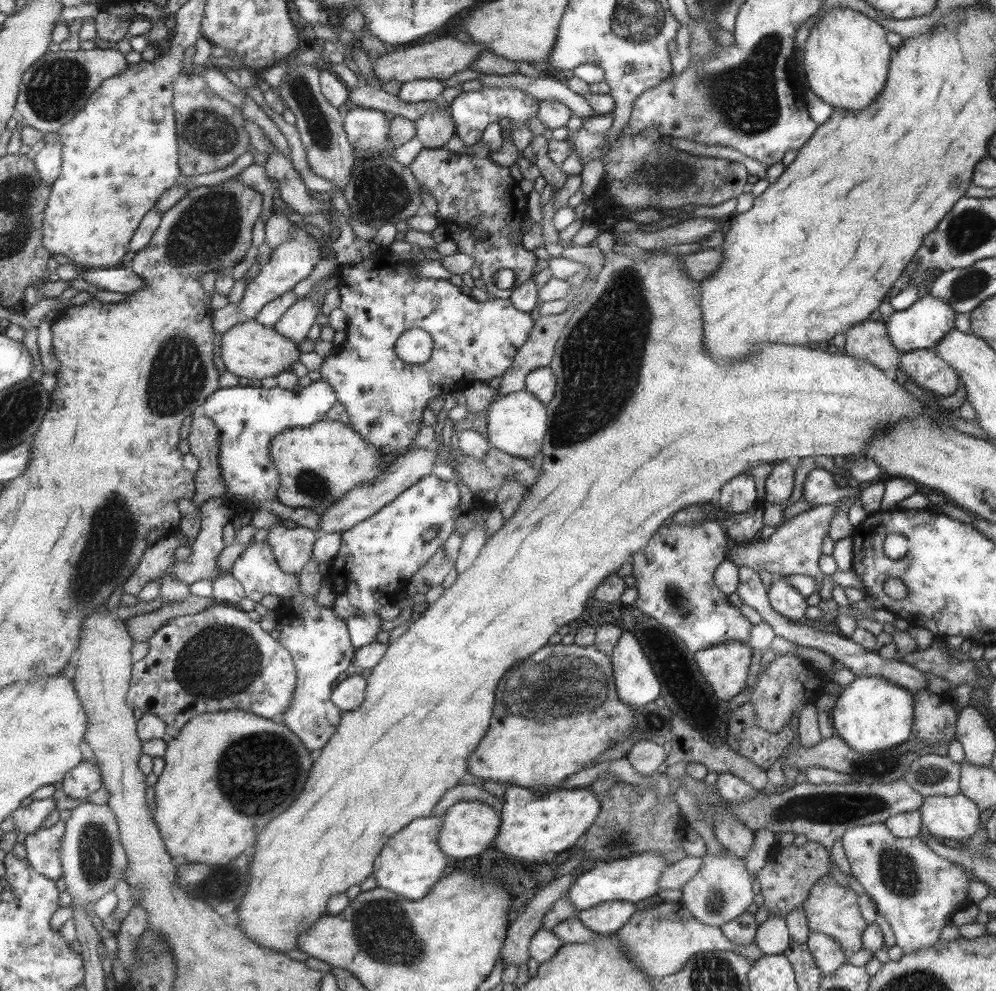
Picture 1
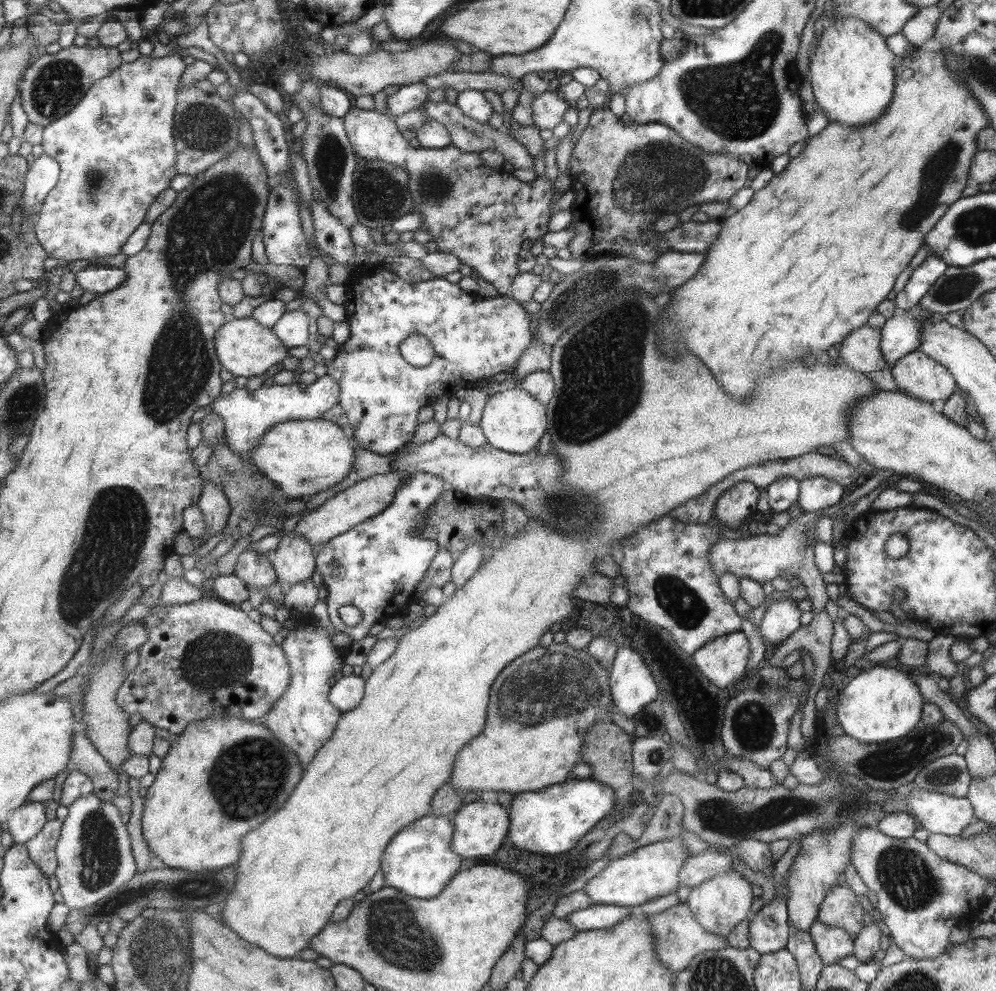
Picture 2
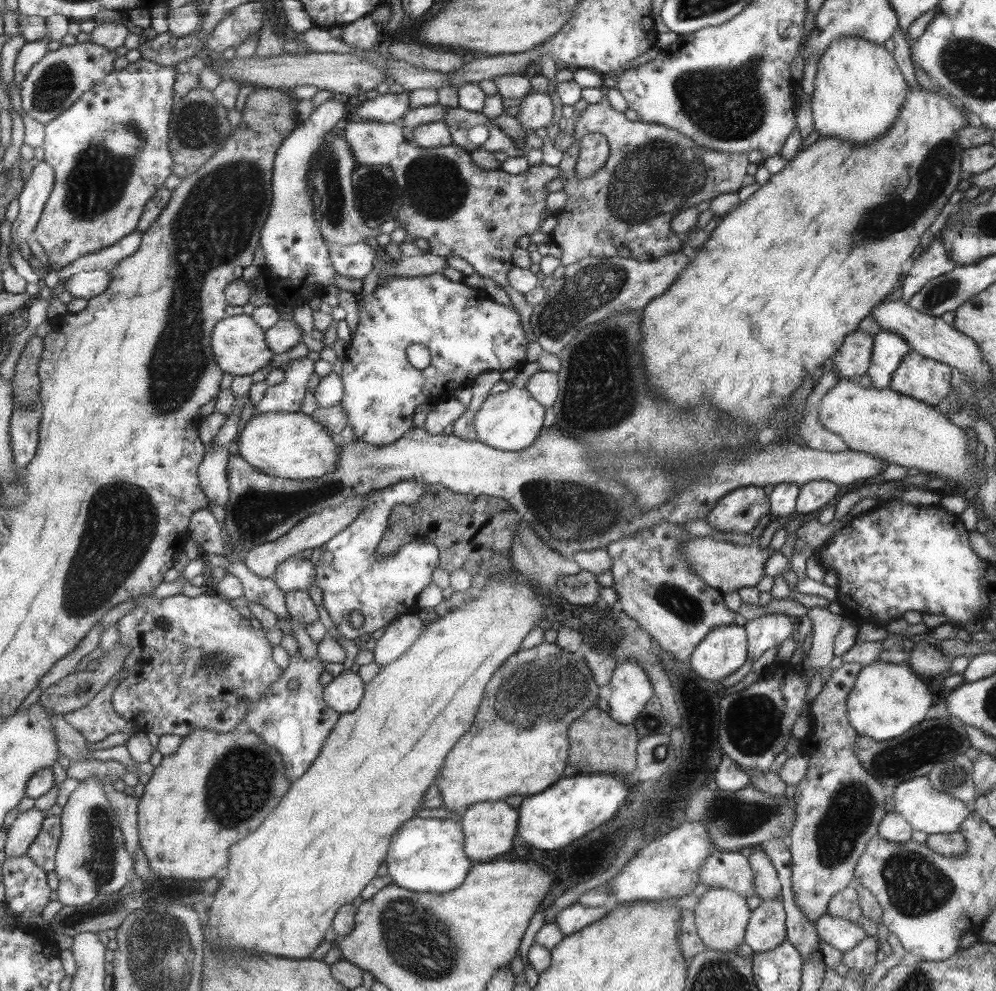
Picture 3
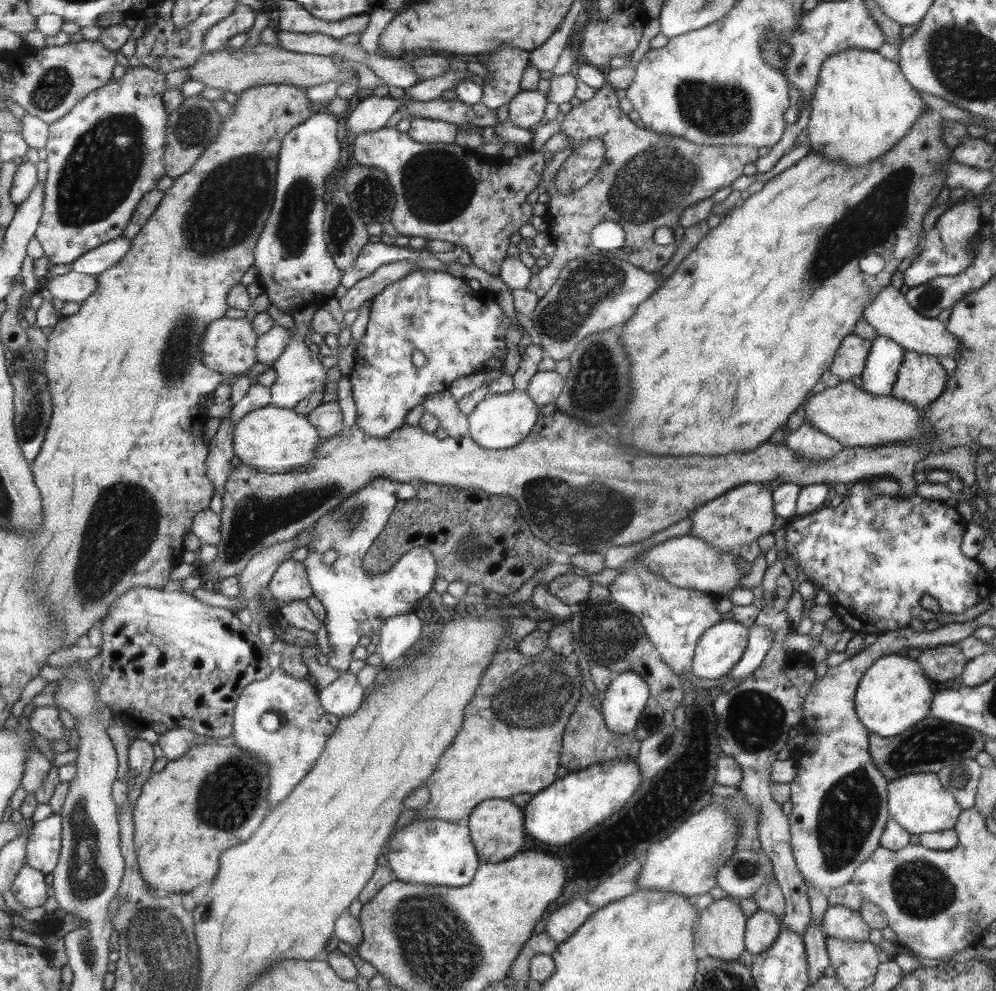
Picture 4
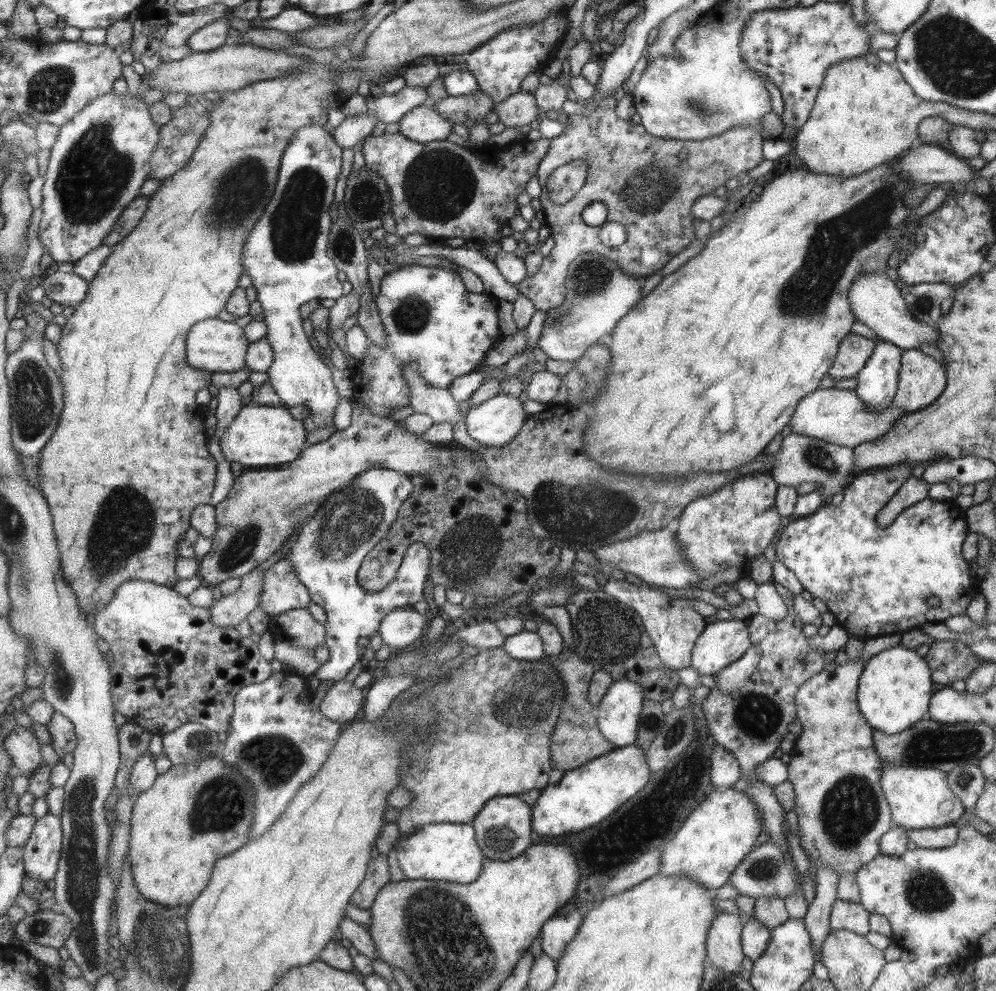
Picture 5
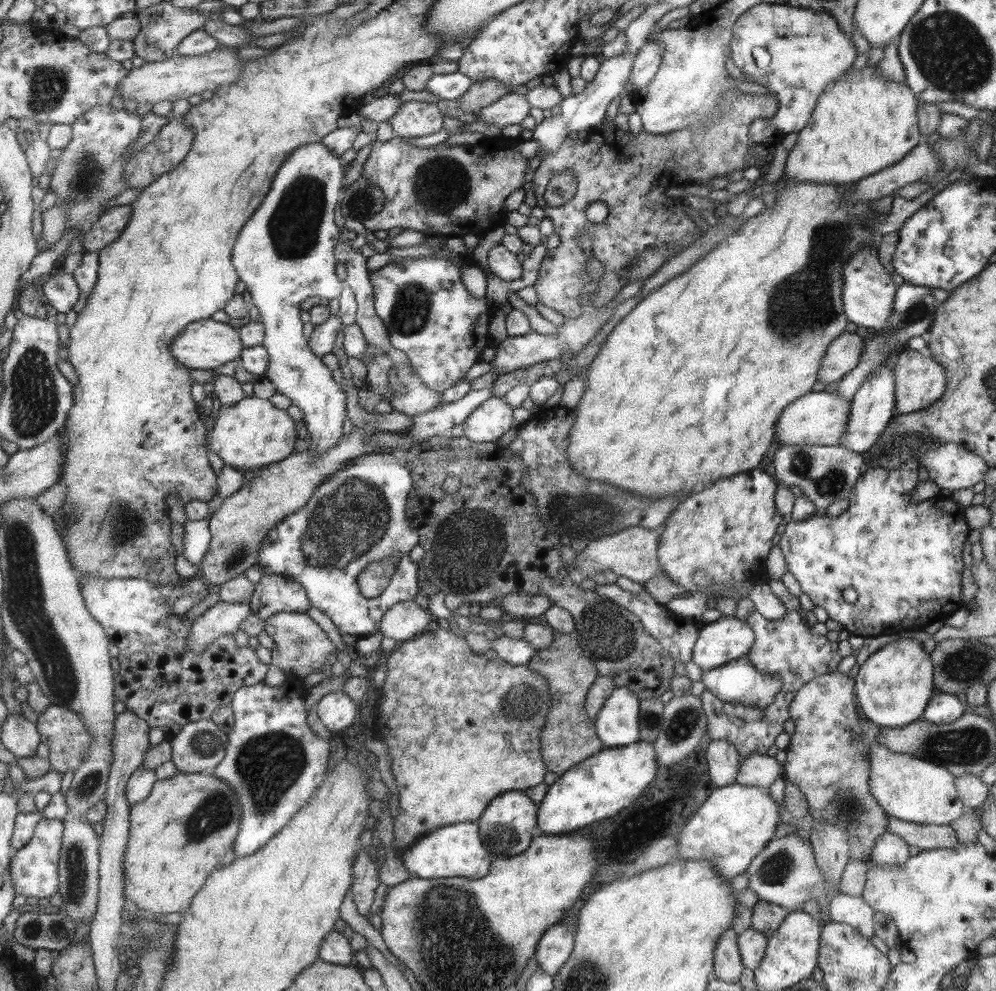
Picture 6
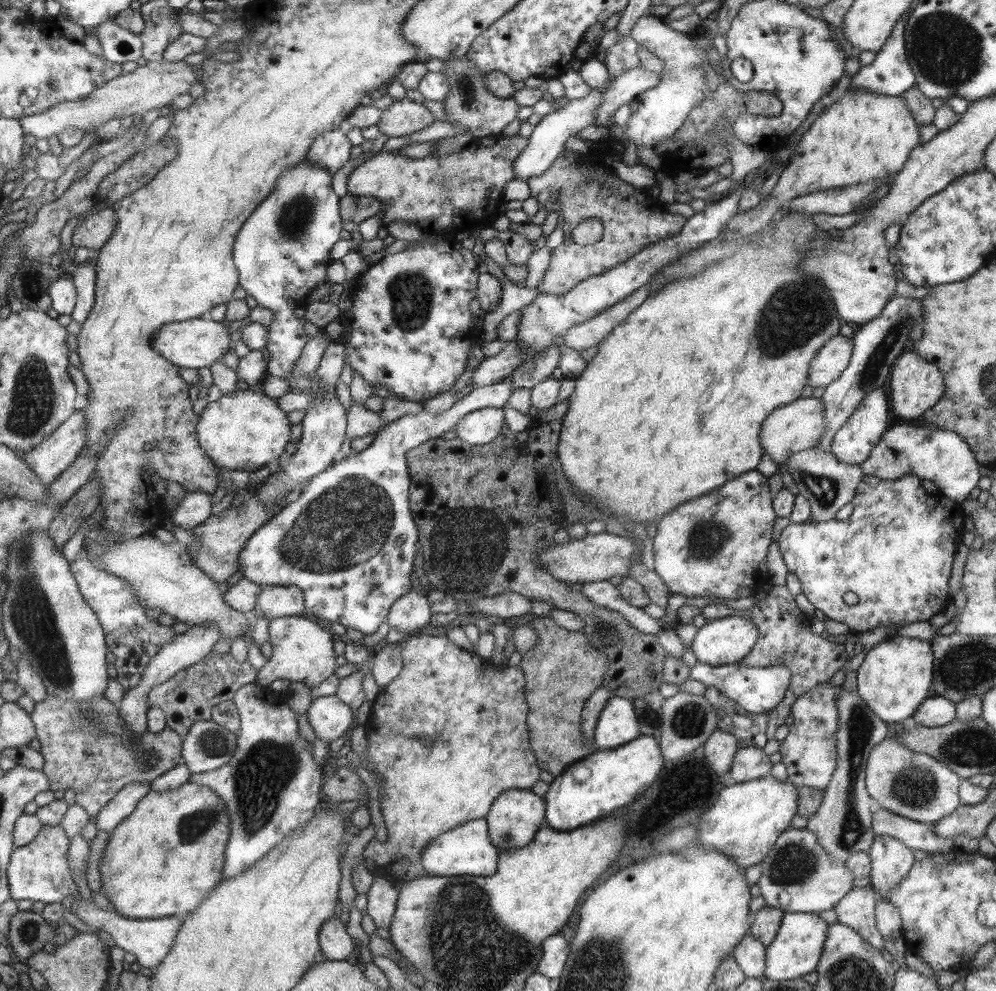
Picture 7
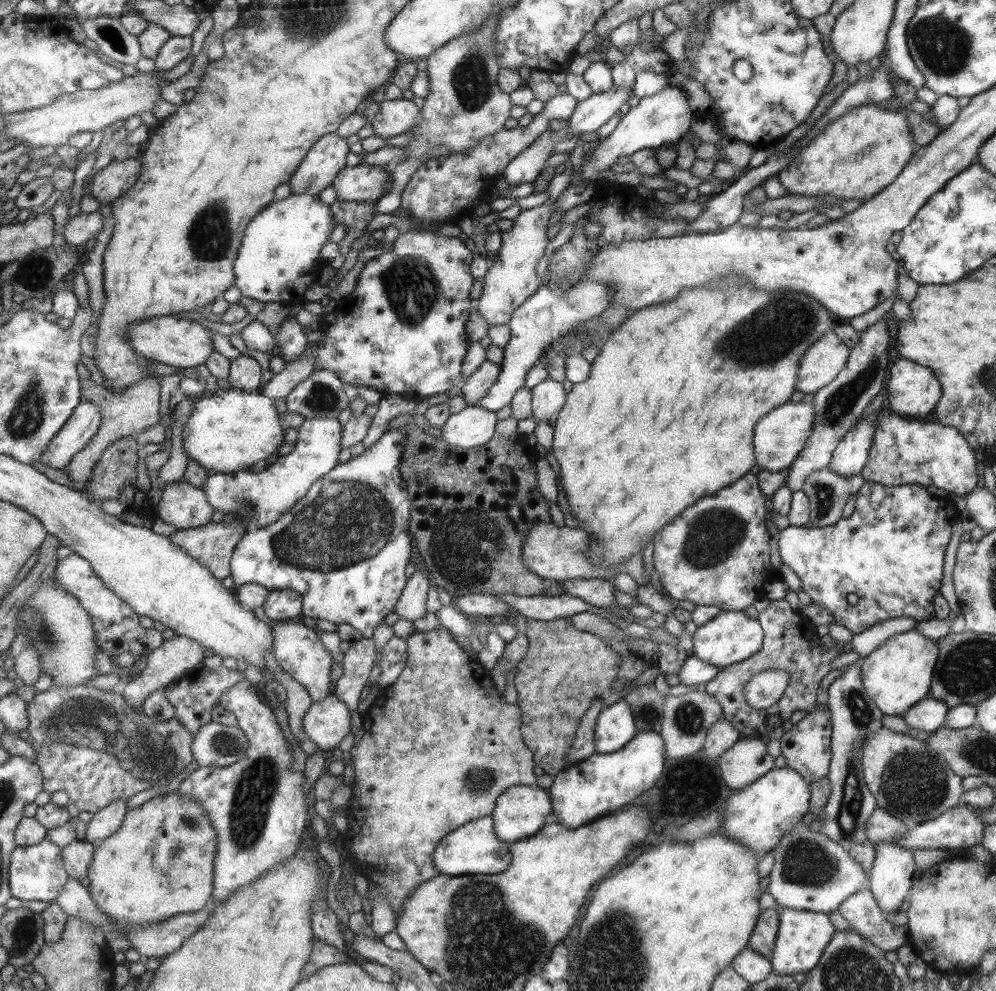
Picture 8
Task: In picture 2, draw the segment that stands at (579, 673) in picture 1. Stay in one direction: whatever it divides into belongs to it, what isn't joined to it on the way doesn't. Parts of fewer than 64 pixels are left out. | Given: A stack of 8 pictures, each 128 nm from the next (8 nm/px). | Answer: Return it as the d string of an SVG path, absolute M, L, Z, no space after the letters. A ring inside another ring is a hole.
M565 642L552 643L548 647L536 646L509 662L492 684L494 690L490 690L490 708L488 708L488 714L485 716L486 724L484 728L458 752L453 762L453 774L450 776L448 783L462 795L469 792L482 792L486 798L490 798L494 793L510 793L516 796L520 793L538 792L550 786L564 783L569 779L572 768L581 761L581 744L584 743L583 736L587 733L587 730L593 725L593 722L611 720L608 712L615 710L615 707L609 706L613 701L608 672L587 649L576 650Z

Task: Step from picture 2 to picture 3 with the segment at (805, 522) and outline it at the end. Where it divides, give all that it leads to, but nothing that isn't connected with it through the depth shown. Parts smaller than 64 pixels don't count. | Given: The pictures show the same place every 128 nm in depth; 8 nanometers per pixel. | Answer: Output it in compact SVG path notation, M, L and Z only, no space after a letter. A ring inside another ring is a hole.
M696 537L683 544L681 554L689 569L696 572L698 578L702 579L706 585L714 587L714 590L727 595L741 588L755 587L766 576L764 565L772 555L772 551L769 548L760 549L758 543L750 546L736 546L726 541L718 542L712 537ZM808 606L807 615L813 624L813 639L810 653L803 658L803 669L826 668L836 655L835 640L845 624L844 617L837 617L827 607Z

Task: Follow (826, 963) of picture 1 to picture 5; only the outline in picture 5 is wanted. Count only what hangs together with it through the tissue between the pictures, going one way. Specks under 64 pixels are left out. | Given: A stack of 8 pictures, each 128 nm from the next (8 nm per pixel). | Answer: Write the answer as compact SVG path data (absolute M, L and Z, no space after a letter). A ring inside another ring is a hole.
M837 900L833 904L833 911L830 914L830 929L846 929L866 936L872 929L872 925L869 923L872 913L865 908L861 903Z

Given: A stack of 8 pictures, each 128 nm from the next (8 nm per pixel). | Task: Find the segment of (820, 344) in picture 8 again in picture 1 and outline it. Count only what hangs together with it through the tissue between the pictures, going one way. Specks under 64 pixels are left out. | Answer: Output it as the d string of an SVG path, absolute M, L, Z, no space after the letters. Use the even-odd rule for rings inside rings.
M873 320L862 322L844 335L846 337L844 354L864 359L890 374L900 368L902 353L894 348L885 322Z

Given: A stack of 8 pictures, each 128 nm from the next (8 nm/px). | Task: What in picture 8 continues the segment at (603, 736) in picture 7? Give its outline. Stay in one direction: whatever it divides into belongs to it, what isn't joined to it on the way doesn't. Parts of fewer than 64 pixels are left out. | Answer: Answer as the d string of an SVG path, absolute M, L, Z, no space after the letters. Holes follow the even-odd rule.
M622 700L604 707L598 715L594 731L595 752L598 754L624 749L639 732L628 703Z

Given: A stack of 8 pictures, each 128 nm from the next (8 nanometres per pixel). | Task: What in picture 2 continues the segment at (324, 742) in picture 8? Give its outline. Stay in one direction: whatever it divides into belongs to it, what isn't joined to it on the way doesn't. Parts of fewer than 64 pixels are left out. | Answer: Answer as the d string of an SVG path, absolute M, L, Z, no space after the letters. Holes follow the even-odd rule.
M354 673L339 676L333 688L329 690L329 701L342 713L357 709L364 696L364 679Z

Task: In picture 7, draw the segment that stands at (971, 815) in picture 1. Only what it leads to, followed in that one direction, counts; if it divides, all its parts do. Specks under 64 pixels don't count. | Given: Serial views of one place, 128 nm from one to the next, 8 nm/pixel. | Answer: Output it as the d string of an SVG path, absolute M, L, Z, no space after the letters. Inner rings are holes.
M886 737L872 749L865 776L868 795L880 808L907 820L934 825L959 809L960 775L942 761L910 750L898 737Z

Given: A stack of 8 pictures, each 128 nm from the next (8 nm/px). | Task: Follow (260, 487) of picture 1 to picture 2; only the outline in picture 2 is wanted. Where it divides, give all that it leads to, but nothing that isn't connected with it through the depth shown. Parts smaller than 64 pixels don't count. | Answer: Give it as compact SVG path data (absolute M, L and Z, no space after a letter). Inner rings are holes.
M322 376L304 390L299 381L287 385L271 385L260 387L254 392L247 389L234 389L231 393L224 394L214 401L213 412L225 420L225 442L227 446L243 461L251 462L252 450L270 430L274 424L291 420L320 419L327 411L339 404L341 400L341 386L330 376Z

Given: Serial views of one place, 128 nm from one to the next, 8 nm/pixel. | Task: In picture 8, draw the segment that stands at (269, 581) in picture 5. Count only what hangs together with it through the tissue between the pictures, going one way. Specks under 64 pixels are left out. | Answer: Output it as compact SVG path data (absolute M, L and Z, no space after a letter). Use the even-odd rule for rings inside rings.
M290 589L269 591L263 608L266 616L272 621L292 620L302 613L304 598Z

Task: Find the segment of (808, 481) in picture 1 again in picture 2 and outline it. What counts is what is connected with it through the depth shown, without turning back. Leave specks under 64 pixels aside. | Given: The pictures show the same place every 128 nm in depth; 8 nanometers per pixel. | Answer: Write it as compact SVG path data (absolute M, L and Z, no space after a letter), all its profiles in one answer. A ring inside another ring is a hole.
M815 476L802 480L798 506L801 512L814 512L839 504L842 496L844 496L844 486L829 478Z

